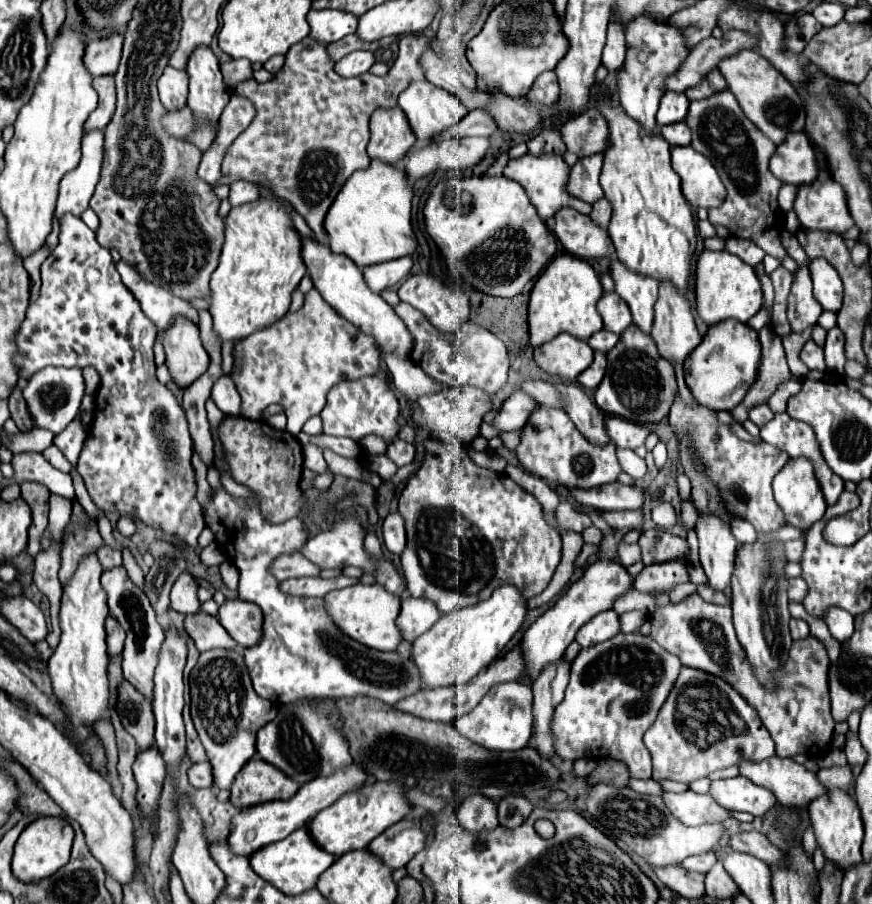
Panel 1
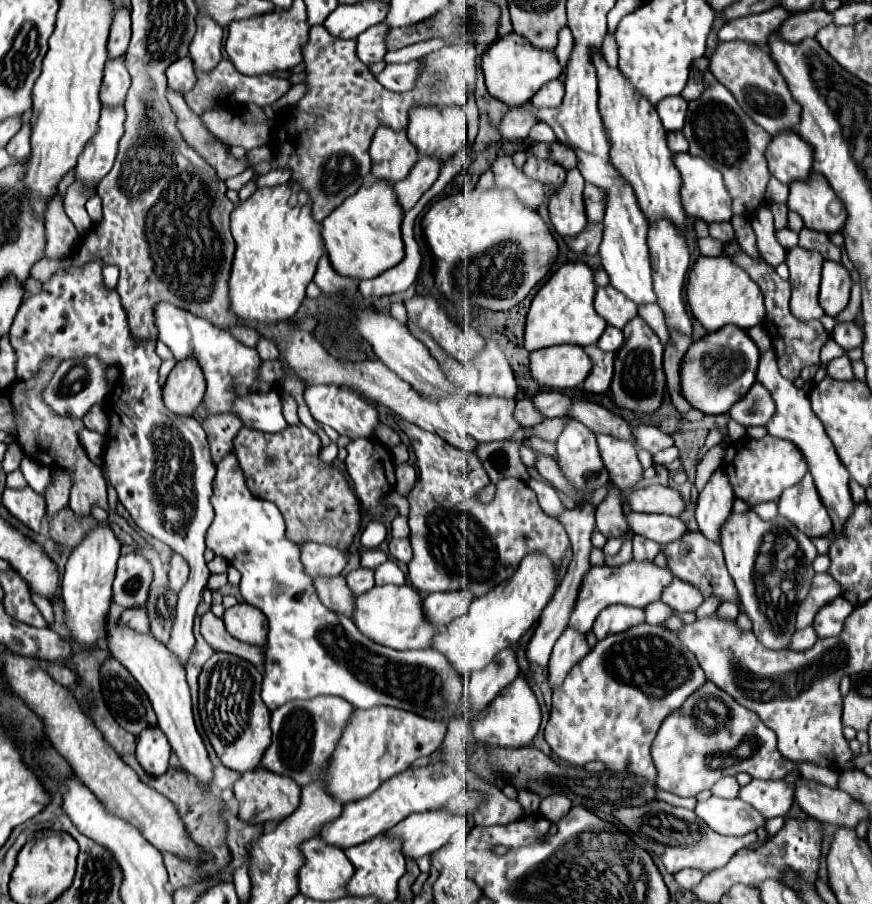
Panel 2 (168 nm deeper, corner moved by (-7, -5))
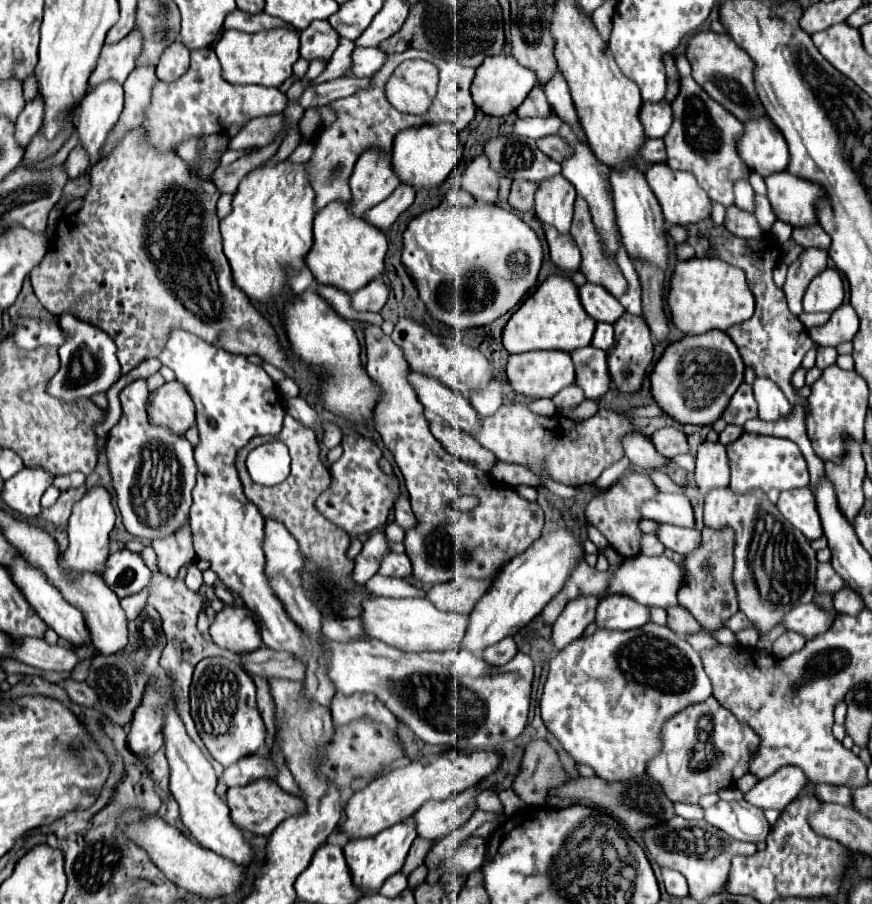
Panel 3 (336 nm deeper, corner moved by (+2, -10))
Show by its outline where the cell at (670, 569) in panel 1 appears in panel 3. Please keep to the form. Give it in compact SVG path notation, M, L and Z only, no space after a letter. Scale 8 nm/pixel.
M675 605L675 607L667 609L667 625L675 633L679 633L679 637L701 631L701 625L695 621L695 617L691 617L691 613L687 613L687 609L683 609L681 605Z

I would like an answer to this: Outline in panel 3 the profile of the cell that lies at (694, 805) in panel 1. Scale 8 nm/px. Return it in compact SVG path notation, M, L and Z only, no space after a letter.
M717 801L713 807L705 809L703 819L737 841L765 841L771 829L763 811L745 801Z

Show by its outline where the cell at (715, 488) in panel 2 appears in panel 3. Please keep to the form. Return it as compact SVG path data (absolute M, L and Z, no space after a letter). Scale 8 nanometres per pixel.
M703 441L699 445L697 461L695 461L695 483L701 491L701 497L711 489L729 485L729 463L725 455L725 445Z

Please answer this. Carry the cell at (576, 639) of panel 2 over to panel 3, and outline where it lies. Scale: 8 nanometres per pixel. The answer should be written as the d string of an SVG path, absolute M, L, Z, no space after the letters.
M583 595L573 599L567 609L557 617L551 633L551 643L557 651L565 649L571 641L579 639L589 623L595 619L595 607L599 603L597 595Z

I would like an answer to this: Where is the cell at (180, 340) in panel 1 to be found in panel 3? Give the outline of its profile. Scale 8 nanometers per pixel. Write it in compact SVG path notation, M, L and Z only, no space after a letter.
M171 381L161 385L149 395L147 413L155 425L169 427L173 433L183 435L191 425L195 425L195 407L193 401L179 385L179 381Z

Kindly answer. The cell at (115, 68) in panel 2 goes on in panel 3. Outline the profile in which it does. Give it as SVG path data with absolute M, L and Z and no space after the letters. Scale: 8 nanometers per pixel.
M131 31L127 39L115 45L105 45L97 69L89 79L89 85L97 87L103 81L125 83L127 75L135 69L135 57L139 55L139 49L141 49L141 37L137 31Z

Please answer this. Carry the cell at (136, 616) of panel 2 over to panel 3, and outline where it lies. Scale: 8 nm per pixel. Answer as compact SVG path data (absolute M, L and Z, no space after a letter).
M143 589L143 591L139 591L139 593L131 595L131 597L121 599L121 607L123 607L123 611L125 611L129 621L133 621L141 613L145 603L147 603L147 589Z

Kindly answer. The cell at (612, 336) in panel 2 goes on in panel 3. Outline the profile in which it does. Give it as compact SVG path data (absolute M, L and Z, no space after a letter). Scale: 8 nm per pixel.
M597 323L597 329L595 329L595 335L593 335L591 345L595 345L597 349L607 351L613 345L613 325Z

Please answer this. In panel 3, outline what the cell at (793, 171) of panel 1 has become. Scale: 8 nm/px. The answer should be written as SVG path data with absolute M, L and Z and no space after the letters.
M769 117L747 121L737 149L739 157L761 177L769 177L789 167L789 147Z

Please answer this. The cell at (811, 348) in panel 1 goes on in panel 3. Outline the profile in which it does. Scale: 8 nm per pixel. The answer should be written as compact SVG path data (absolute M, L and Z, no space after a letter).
M705 219L705 221L699 221L689 227L689 243L697 249L697 257L705 257L709 253L715 257L719 255L719 259L723 259L725 263L735 265L745 271L747 285L751 287L755 301L757 301L755 315L751 319L727 329L727 335L735 341L735 345L739 345L739 353L741 353L745 365L751 365L759 377L769 377L771 381L775 381L793 405L805 403L793 389L791 375L795 373L795 369L799 369L805 353L815 343L811 341L809 333L805 333L803 323L787 309L783 291L773 283L771 271L773 271L775 263L779 261L781 253L777 247L773 247L769 235L765 235L761 241L739 239L739 237L727 233L725 227L713 227L711 219Z

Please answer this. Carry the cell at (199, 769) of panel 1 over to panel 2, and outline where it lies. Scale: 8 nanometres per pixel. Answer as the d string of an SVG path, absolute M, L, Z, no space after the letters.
M220 764L214 770L214 782L212 784L216 790L224 790L224 788L232 788L238 778L240 778L240 772L234 772L234 770Z

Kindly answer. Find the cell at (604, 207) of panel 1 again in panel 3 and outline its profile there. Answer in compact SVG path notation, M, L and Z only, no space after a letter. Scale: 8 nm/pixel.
M543 225L543 227L545 227L547 243L551 243L551 249L549 249L551 261L565 271L577 271L581 265L581 253L579 253L573 237L561 235L549 225Z

